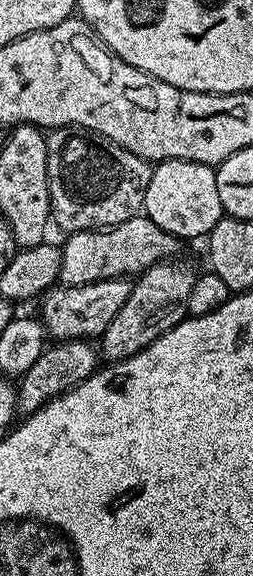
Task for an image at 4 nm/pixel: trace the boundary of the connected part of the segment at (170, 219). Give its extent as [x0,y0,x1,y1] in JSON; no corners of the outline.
[143,159,225,240]

